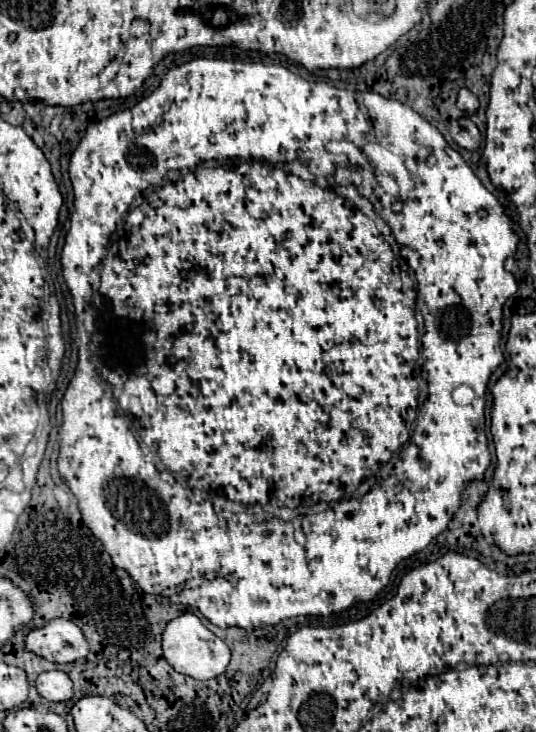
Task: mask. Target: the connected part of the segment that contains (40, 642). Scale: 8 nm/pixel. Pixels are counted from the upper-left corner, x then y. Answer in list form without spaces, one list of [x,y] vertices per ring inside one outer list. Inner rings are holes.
[[[66,618],[50,620],[26,636],[26,650],[50,662],[76,662],[88,656],[88,640],[82,630]]]

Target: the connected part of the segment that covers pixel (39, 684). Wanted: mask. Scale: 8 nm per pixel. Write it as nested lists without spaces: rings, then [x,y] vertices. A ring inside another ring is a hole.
[[[60,670],[40,674],[36,680],[36,688],[38,688],[40,696],[44,696],[46,700],[52,700],[52,702],[70,700],[74,694],[70,676],[66,672],[60,672]]]

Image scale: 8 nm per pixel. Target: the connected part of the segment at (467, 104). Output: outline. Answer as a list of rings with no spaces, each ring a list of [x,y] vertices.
[[[462,88],[460,92],[458,92],[458,102],[456,102],[456,106],[460,108],[460,110],[464,110],[466,114],[472,114],[472,112],[476,112],[479,108],[478,98],[468,90],[468,88]]]

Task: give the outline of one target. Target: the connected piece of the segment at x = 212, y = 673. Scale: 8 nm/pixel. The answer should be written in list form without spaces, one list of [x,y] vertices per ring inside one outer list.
[[[192,612],[180,614],[178,618],[170,620],[164,634],[162,634],[162,648],[164,648],[164,658],[168,664],[186,676],[192,676],[194,680],[210,680],[220,676],[228,662],[230,662],[230,648],[226,646],[224,640],[214,636]]]

